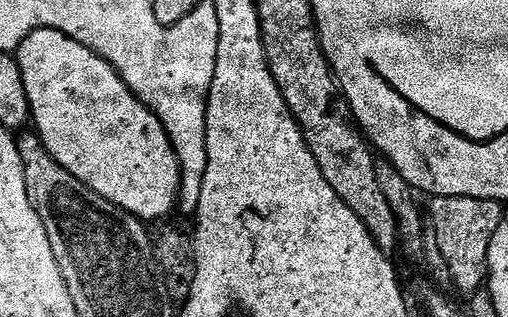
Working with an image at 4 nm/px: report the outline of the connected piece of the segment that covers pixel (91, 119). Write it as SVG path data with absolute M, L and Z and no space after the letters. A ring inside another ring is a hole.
M55 29L32 31L22 40L16 56L20 75L24 75L24 91L28 91L33 128L52 159L56 159L64 171L143 223L158 221L175 212L178 189L182 185L176 151L160 119L156 119L154 112L132 95L124 79L120 79L108 62L88 51L88 47L76 43L76 39Z

